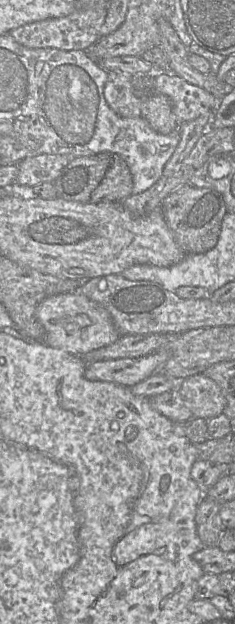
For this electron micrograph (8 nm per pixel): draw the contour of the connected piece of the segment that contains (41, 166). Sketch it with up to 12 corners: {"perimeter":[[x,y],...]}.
{"perimeter":[[41,154],[18,163],[16,183],[54,182],[75,157]]}

